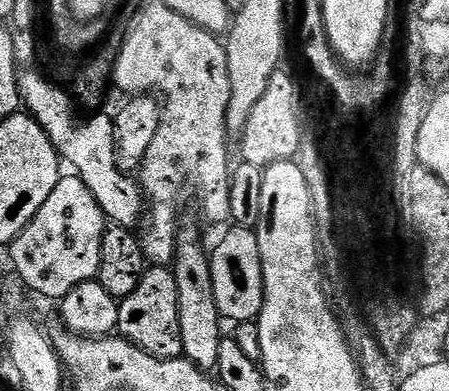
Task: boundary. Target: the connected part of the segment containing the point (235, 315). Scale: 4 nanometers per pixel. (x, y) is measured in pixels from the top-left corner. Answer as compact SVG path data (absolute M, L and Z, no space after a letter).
M234 226L231 229L231 232L222 241L212 248L210 257L214 289L216 290L216 306L223 321L257 321L264 306L264 294L266 293L258 233L253 228Z

